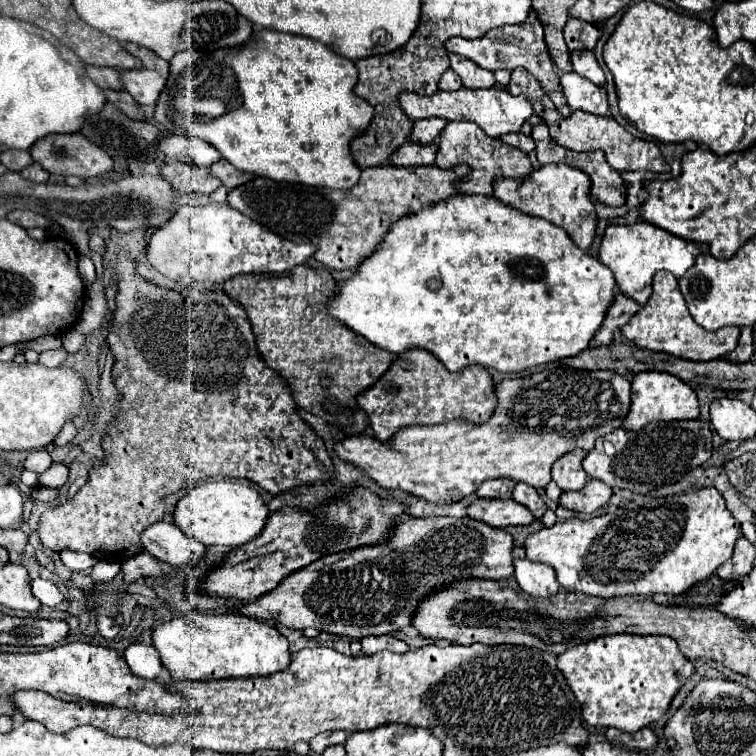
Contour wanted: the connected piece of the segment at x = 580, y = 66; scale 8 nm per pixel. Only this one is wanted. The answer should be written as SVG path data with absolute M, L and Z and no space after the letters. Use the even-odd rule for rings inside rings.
M591 50L589 52L571 52L571 62L573 62L573 70L579 76L591 80L597 86L605 86L605 74L599 68Z

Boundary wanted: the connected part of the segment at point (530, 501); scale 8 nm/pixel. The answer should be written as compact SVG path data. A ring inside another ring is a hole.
M519 482L519 484L515 486L513 498L515 498L519 504L523 504L525 508L529 508L531 514L535 516L535 520L541 520L543 512L547 510L547 504L545 504L545 500L539 496L539 492L537 492L533 486L525 484L525 482Z

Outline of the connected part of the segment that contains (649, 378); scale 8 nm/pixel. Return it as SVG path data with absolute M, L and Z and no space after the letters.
M639 372L631 382L631 410L623 420L623 428L629 432L639 432L651 422L673 422L673 420L697 420L699 404L697 394L689 384L683 384L677 376L667 376L663 372Z

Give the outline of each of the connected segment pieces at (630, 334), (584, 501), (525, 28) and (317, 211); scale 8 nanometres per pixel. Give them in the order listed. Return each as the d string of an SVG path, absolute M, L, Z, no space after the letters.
M657 272L653 276L653 294L647 300L647 304L641 306L641 310L621 328L621 334L635 346L653 350L653 352L667 352L677 358L685 360L697 360L707 362L721 356L727 356L735 350L739 342L741 328L719 328L715 332L707 332L705 328L699 328L691 320L691 314L685 306L685 300L679 292L677 278L669 272Z
M591 478L583 490L563 492L561 498L559 498L559 504L565 506L567 510L573 510L573 512L593 514L601 506L607 504L607 500L611 498L611 494L613 494L613 490L607 484L603 484L601 480Z
M531 10L529 18L521 26L503 26L503 28L493 28L487 32L483 38L475 40L465 40L465 38L449 38L445 42L445 48L449 52L455 52L459 56L465 56L473 62L477 62L481 68L497 72L497 70L513 70L517 66L527 68L543 86L543 90L549 94L549 98L555 102L559 110L567 110L567 100L559 82L559 74L555 72L553 60L549 56L549 50L543 40L543 26L539 24L537 14Z
M459 164L451 170L441 170L437 166L419 166L419 168L397 168L397 166L379 166L379 168L365 168L359 182L349 188L349 190L325 190L323 188L311 188L311 186L301 186L301 184L283 184L267 178L253 178L249 184L243 184L235 190L229 192L229 206L243 212L251 220L259 220L263 226L275 230L279 236L297 242L297 244L307 244L307 240L315 246L315 260L319 260L323 266L331 270L355 270L365 258L369 258L379 244L385 242L387 230L391 224L401 220L403 216L417 214L423 206L437 204L441 200L447 200L455 194L457 182L461 176L469 174L467 164Z

